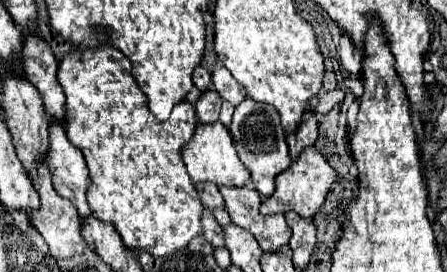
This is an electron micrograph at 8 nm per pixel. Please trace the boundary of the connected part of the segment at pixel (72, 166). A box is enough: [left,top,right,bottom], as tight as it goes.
[47,123,93,219]

